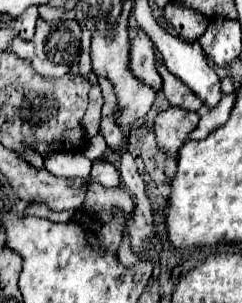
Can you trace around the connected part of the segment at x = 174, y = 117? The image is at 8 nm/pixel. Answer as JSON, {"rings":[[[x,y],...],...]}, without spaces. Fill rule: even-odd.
{"rings":[[[169,106],[167,110],[159,112],[153,126],[157,148],[167,156],[175,158],[177,150],[185,144],[189,132],[195,130],[197,122],[199,122],[197,112],[187,112],[179,106]]]}

